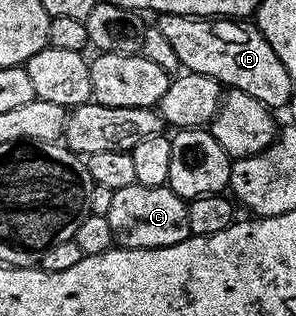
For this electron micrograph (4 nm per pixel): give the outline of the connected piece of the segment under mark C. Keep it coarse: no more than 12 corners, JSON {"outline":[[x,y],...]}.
{"outline":[[140,183],[111,192],[107,214],[123,249],[192,236],[188,200]]}

